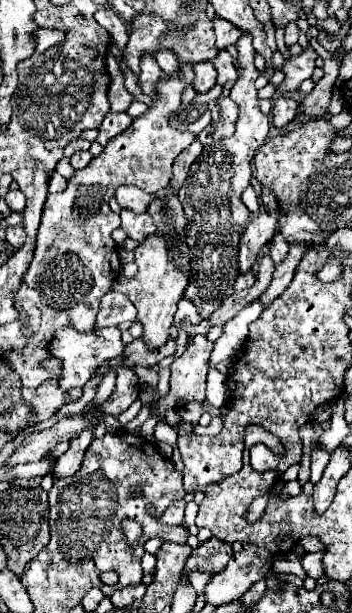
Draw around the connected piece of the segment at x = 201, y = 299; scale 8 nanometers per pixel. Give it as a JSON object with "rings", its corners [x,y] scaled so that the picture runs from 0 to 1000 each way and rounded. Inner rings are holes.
{"rings":[[[614,28],[608,34],[608,54],[614,54],[614,77],[636,80],[642,73],[670,70],[676,77],[676,132],[653,145],[653,162],[676,171],[676,197],[670,197],[670,217],[653,227],[636,227],[636,237],[619,237],[614,246],[597,250],[597,240],[580,240],[563,259],[551,263],[534,292],[511,305],[506,318],[517,328],[517,338],[534,354],[534,396],[545,406],[545,449],[540,465],[528,471],[528,488],[551,491],[574,507],[574,520],[597,517],[608,504],[631,494],[636,485],[659,481],[659,465],[676,452],[676,396],[682,383],[693,377],[693,364],[710,357],[710,344],[688,331],[688,312],[710,302],[716,289],[716,263],[744,240],[744,233],[761,223],[767,197],[756,188],[739,184],[733,175],[733,155],[722,145],[722,132],[739,122],[722,109],[722,77],[710,70],[710,57],[676,51],[659,38],[642,38],[642,31]]]}

